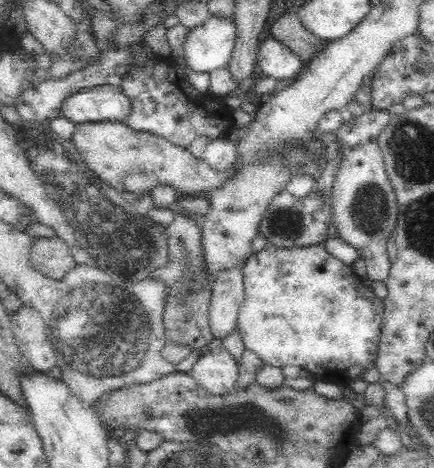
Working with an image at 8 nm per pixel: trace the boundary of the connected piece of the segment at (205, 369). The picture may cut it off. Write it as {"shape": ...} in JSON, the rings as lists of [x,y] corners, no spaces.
{"shape":[[[224,348],[214,353],[204,353],[190,374],[198,386],[212,395],[224,395],[234,388],[239,365]]]}

